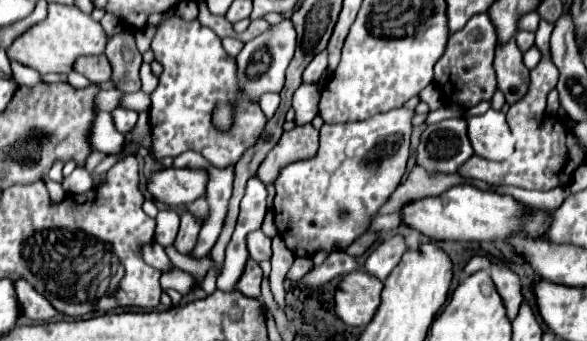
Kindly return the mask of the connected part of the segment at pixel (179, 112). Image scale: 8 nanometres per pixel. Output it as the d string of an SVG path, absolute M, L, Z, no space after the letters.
M180 16L168 18L158 28L152 40L152 52L164 66L150 104L150 130L156 158L174 158L182 152L194 150L216 168L234 166L244 150L256 144L256 138L260 138L266 126L260 106L246 100L240 102L234 128L228 134L218 132L212 126L212 110L216 100L240 100L236 88L236 60L224 52L220 38L212 30L204 28L198 18L184 20Z

